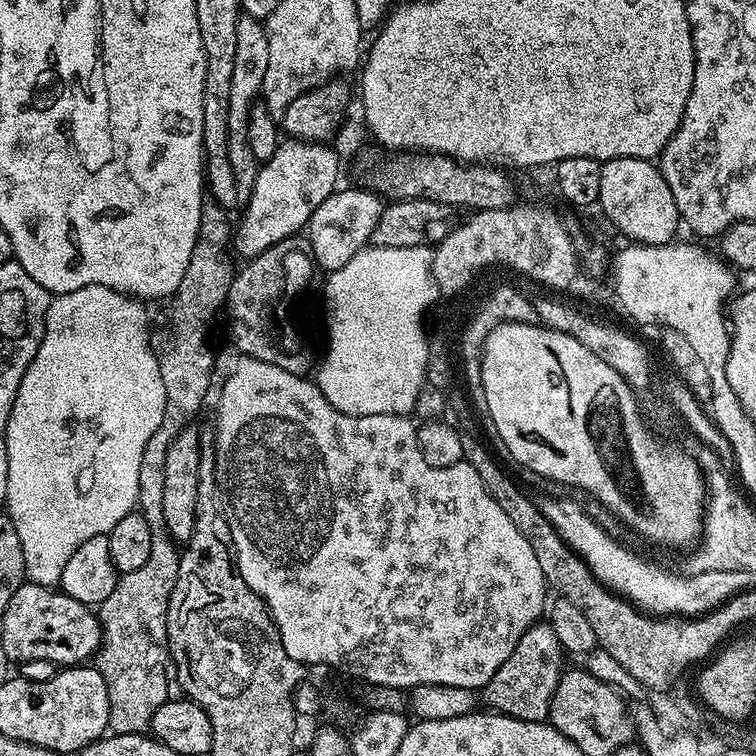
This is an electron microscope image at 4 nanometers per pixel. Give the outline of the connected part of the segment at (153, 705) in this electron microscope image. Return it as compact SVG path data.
M201 204L200 229L194 242L194 254L190 254L190 266L186 266L186 274L182 274L178 290L170 297L172 348L159 353L162 386L166 386L166 410L158 430L150 442L146 442L146 450L142 450L142 462L138 466L138 508L147 517L152 534L150 558L146 558L139 570L123 573L117 579L110 598L98 605L100 649L96 651L94 667L108 682L108 727L116 734L147 733L152 726L154 710L170 698L168 607L174 582L178 582L181 549L168 535L164 525L162 486L170 446L178 433L193 423L192 419L203 406L204 395L212 384L212 367L216 364L216 356L212 353L212 323L228 303L228 291L234 275L233 257L230 255L234 228L231 223L228 225L228 216L221 204Z

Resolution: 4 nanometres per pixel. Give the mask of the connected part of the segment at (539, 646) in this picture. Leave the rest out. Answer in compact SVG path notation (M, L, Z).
M537 622L529 626L526 634L514 646L514 654L494 670L494 678L486 682L482 689L482 700L489 709L509 716L515 720L545 723L548 720L550 702L554 690L558 690L560 676L566 670L566 652L560 647L559 640L548 622Z

